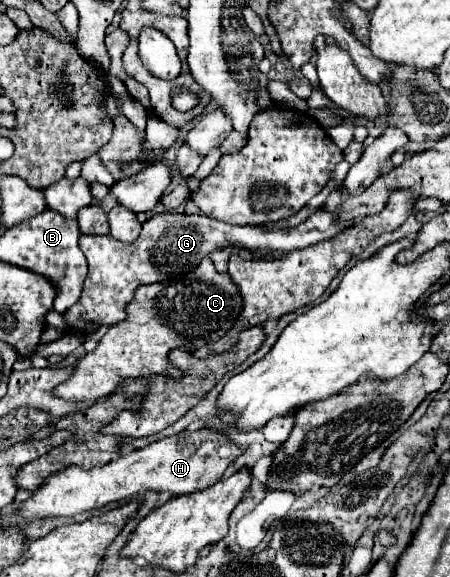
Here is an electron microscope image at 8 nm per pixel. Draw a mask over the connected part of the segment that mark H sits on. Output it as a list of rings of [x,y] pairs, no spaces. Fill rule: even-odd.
[[[201,428],[195,432],[185,430],[175,436],[157,440],[131,454],[123,454],[105,466],[89,468],[89,470],[83,470],[79,466],[69,466],[49,476],[45,484],[33,492],[31,498],[21,502],[19,516],[29,520],[47,518],[47,516],[73,516],[79,512],[101,508],[103,504],[109,502],[135,498],[145,490],[155,490],[155,492],[169,490],[173,492],[173,496],[191,494],[195,490],[203,490],[219,482],[227,466],[241,454],[243,448],[233,444],[233,440],[221,432],[215,432],[211,428]]]

